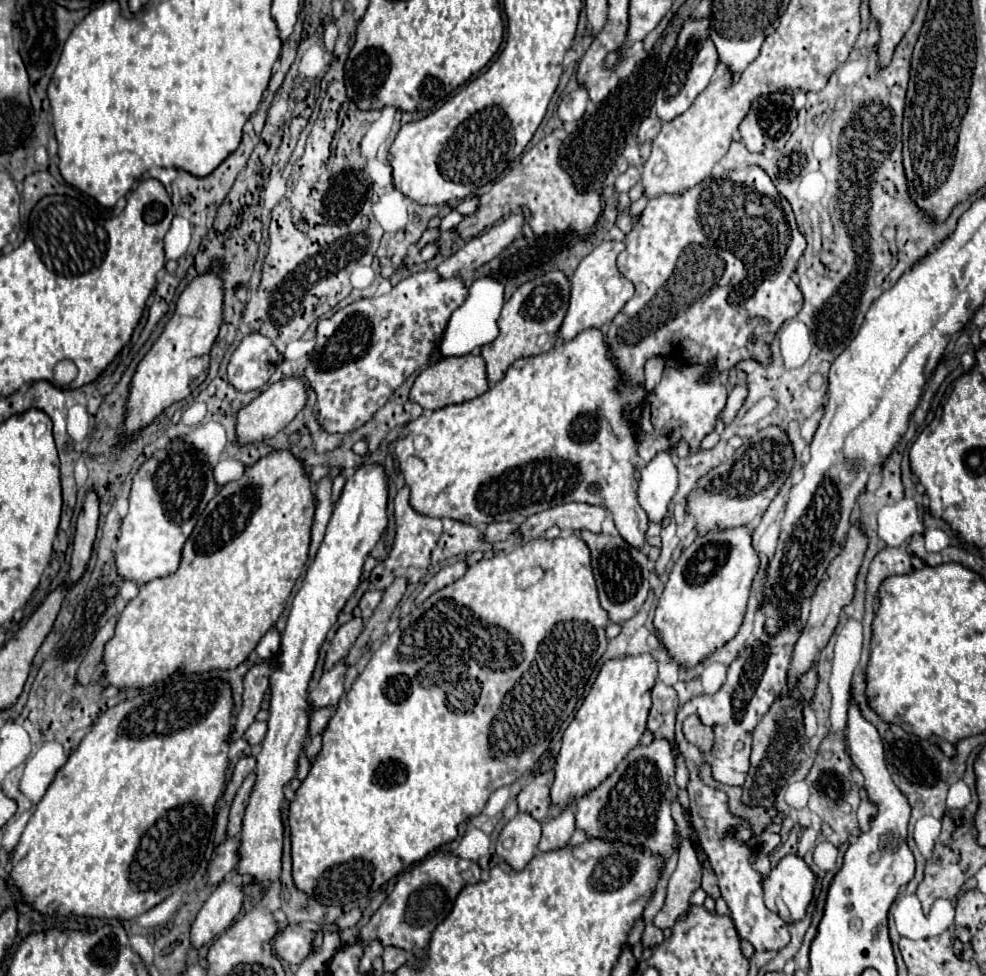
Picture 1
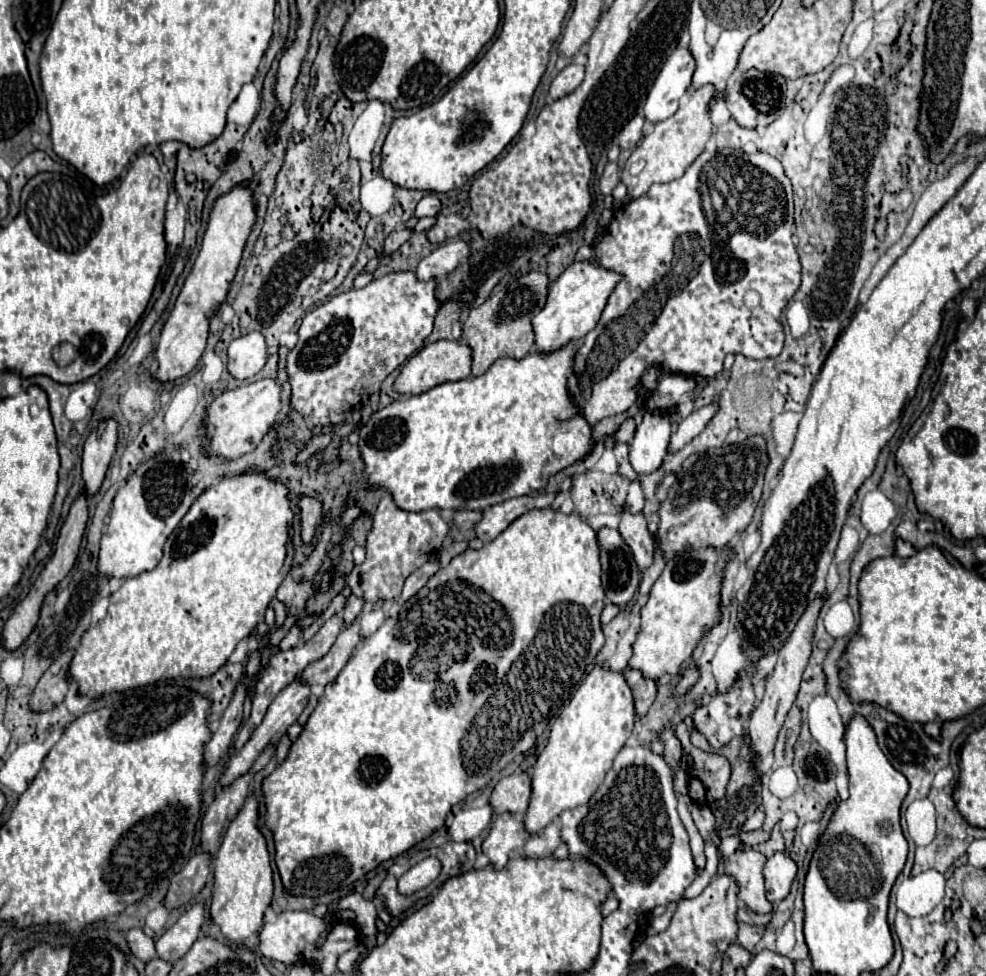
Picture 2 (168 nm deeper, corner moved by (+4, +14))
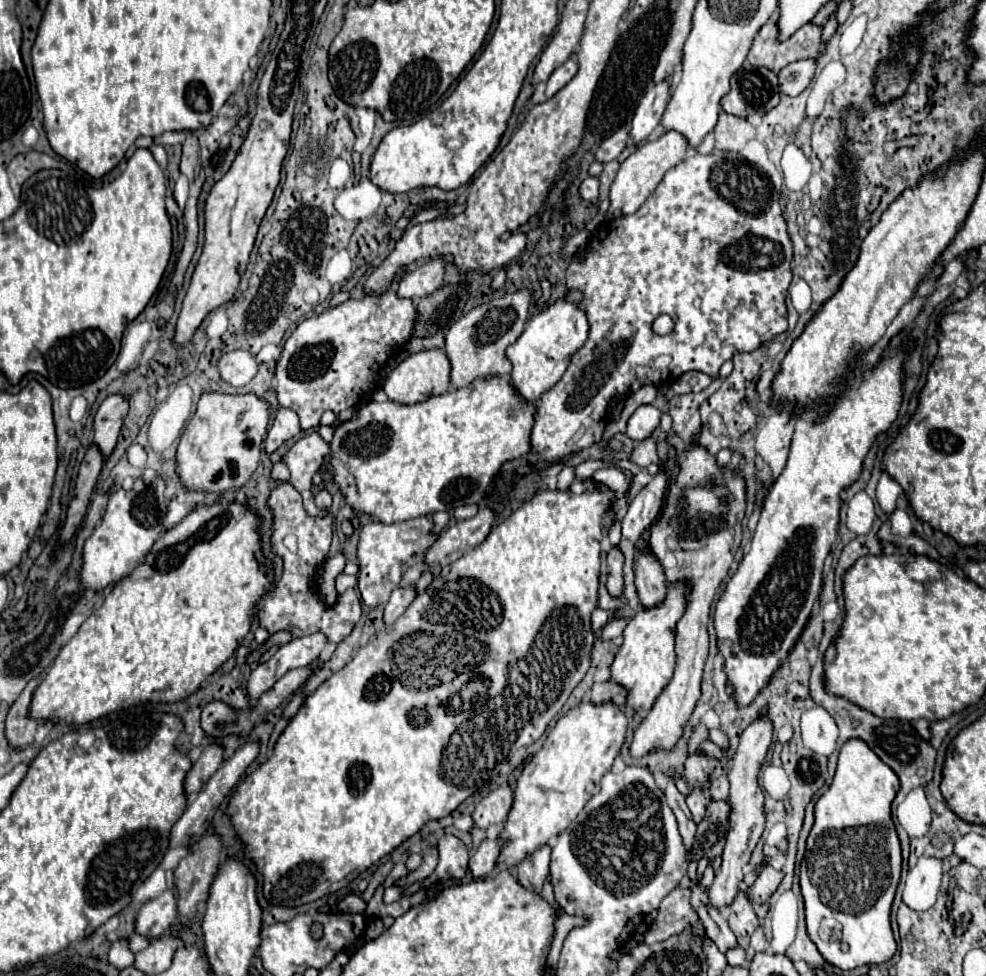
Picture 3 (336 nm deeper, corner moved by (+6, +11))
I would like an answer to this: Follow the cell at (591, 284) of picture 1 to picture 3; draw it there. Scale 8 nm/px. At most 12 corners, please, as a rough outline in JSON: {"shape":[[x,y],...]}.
{"shape":[[573,289],[507,347],[513,385],[539,399],[589,337]]}

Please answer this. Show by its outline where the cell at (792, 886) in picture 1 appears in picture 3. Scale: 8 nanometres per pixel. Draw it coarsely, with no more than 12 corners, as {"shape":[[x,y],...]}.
{"shape":[[765,865],[753,885],[755,901],[769,901],[783,871]]}

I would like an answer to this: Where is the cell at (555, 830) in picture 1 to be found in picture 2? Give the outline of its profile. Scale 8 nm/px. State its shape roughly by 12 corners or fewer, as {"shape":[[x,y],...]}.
{"shape":[[551,822],[527,840],[525,858],[547,858],[561,842]]}

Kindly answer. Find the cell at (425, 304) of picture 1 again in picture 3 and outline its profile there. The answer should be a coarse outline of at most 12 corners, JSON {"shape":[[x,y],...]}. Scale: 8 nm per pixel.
{"shape":[[393,289],[301,321],[279,405],[303,431],[369,395],[413,337]]}

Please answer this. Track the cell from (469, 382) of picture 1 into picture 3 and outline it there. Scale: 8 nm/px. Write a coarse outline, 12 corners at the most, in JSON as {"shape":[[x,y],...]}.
{"shape":[[441,349],[409,355],[383,383],[407,405],[447,393],[451,363]]}

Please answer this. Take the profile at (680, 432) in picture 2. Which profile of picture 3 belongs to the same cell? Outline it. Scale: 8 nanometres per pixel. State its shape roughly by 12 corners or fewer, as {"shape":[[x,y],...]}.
{"shape":[[663,469],[631,501],[623,517],[625,597],[633,585],[635,543],[657,519],[667,489]]}

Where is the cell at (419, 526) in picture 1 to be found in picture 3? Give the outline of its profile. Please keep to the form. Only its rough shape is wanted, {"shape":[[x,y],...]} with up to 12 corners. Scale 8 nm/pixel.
{"shape":[[369,521],[359,535],[359,593],[385,605],[437,541],[433,521]]}

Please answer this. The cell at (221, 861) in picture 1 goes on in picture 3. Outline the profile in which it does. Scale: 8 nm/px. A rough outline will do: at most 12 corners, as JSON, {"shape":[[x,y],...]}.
{"shape":[[175,889],[143,903],[137,933],[161,937],[179,917]]}

